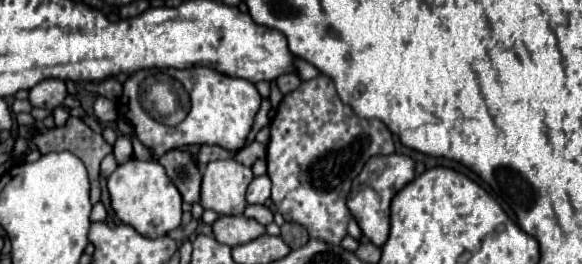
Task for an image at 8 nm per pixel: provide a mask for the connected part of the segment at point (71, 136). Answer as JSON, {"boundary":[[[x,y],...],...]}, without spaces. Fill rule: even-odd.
{"boundary":[[[70,117],[68,129],[52,129],[44,135],[34,135],[34,143],[40,153],[52,153],[52,151],[70,151],[76,157],[82,159],[82,163],[88,169],[92,193],[92,203],[100,201],[102,189],[100,189],[100,161],[106,153],[112,151],[108,143],[104,143],[100,133],[94,133],[90,127],[86,127],[76,117]]]}

